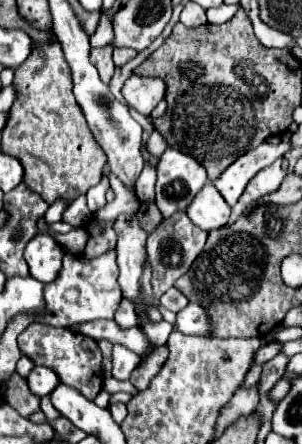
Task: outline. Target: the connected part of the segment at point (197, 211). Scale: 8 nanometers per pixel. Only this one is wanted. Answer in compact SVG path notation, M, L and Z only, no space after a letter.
M205 184L187 206L189 220L207 232L213 228L223 228L229 222L229 214L231 208L227 202L223 202L223 196L211 184Z

